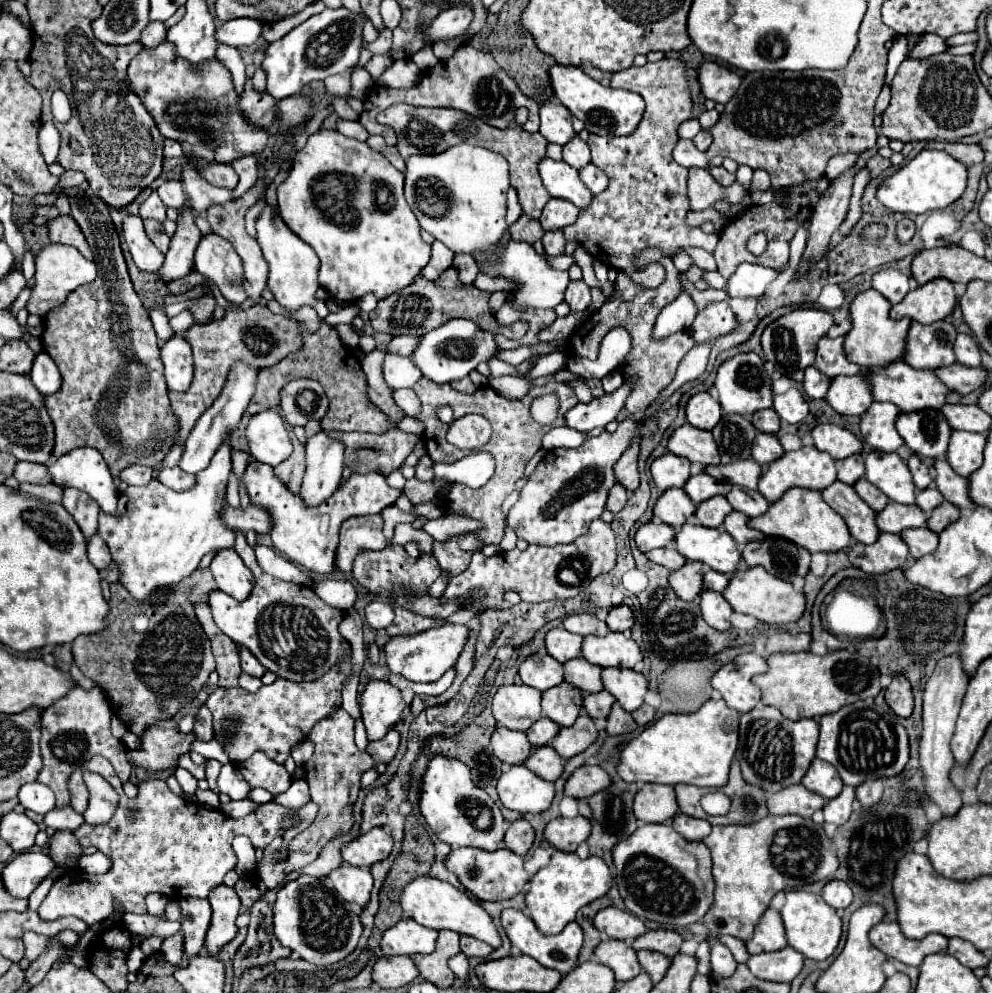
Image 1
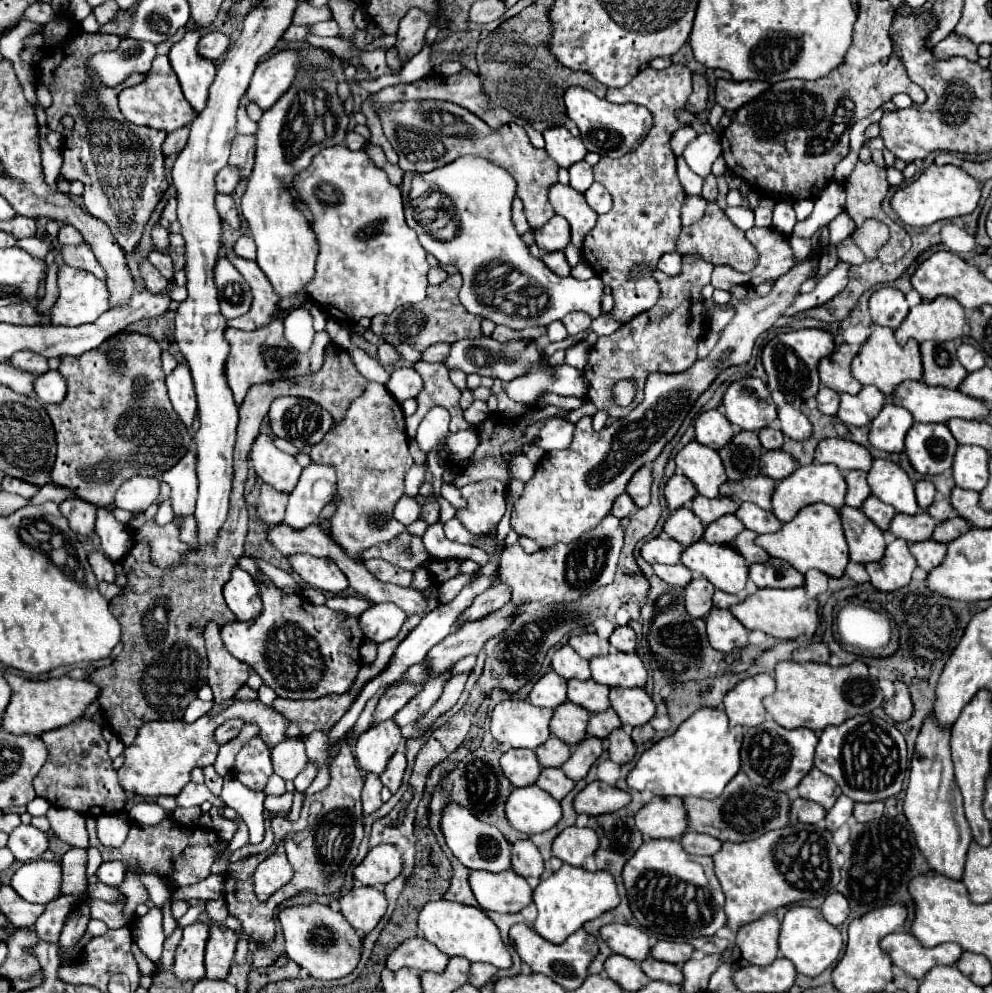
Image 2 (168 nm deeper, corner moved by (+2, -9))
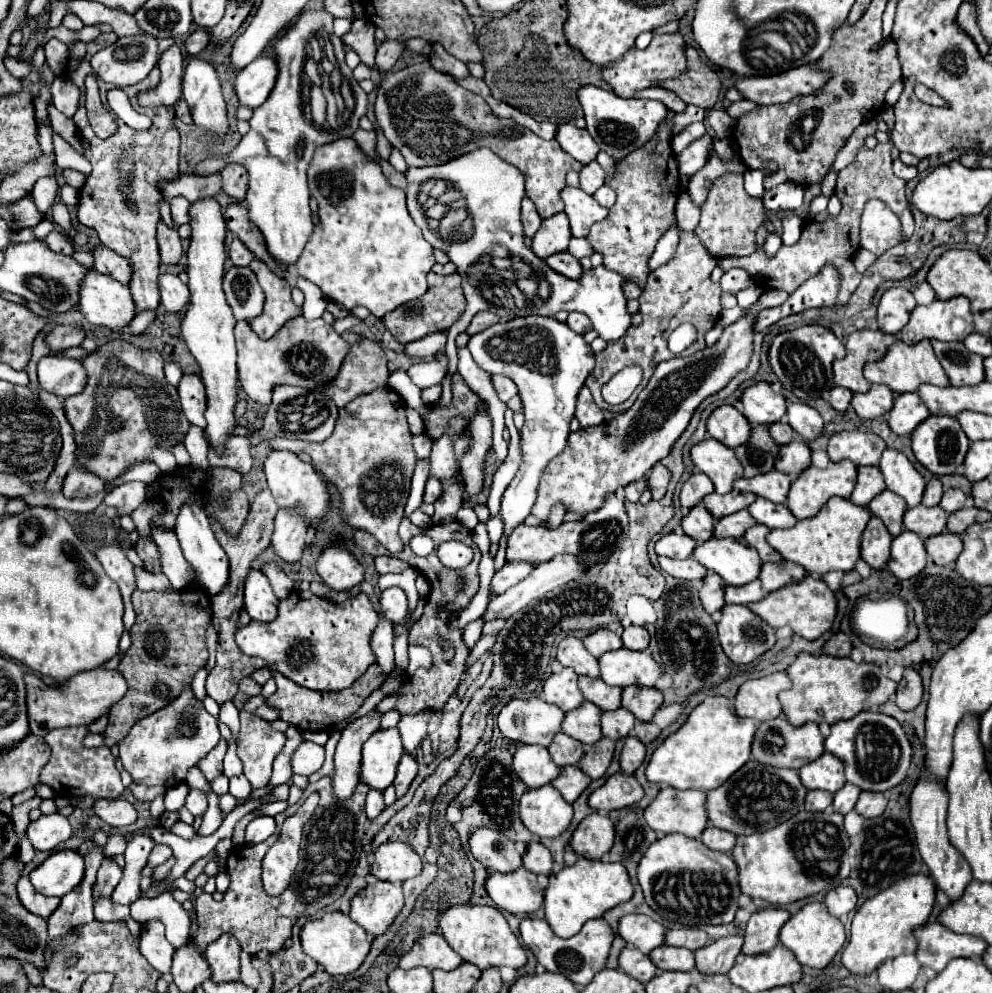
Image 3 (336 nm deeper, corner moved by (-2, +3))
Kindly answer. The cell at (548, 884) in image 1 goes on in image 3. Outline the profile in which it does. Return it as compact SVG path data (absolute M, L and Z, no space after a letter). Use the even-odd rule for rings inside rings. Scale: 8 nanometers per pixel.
M578 858L576 864L564 866L560 872L548 876L548 888L544 892L544 912L546 922L560 938L570 938L578 934L586 920L602 918L602 914L616 904L628 902L634 894L628 872L620 862L604 862L604 860L586 860Z

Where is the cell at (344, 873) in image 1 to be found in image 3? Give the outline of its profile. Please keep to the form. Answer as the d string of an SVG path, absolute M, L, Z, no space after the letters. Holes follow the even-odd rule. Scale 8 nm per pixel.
M376 882L368 884L362 894L352 898L350 918L358 922L370 936L380 936L392 924L404 904L400 884Z

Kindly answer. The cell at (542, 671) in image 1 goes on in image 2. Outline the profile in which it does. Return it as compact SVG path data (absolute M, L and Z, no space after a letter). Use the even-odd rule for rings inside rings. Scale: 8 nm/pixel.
M554 672L542 676L532 688L528 702L540 708L558 708L566 702L566 678L560 678Z

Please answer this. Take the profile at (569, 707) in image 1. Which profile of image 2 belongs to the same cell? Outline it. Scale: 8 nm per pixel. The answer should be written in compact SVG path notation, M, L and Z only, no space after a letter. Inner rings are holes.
M564 702L562 706L558 706L558 710L554 710L550 730L568 746L576 746L588 736L586 734L588 720L590 720L588 710L582 710L582 706L574 706L572 702Z

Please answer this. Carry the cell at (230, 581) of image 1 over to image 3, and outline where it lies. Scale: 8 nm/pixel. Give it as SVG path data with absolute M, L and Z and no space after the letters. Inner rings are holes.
M250 570L244 582L244 608L252 620L270 622L278 612L278 598L272 592L268 578L260 570Z

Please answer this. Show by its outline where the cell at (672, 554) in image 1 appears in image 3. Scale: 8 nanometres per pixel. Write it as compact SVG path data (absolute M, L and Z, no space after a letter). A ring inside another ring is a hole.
M658 556L658 562L660 562L660 568L664 572L668 572L674 578L682 578L682 580L702 580L706 576L706 572L708 572L700 562L696 562L692 558L688 558L688 560L672 560L672 558Z

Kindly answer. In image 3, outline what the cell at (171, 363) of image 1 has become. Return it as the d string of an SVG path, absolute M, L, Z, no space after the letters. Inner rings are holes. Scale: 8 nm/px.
M184 374L178 384L178 394L180 394L180 404L184 410L184 416L204 428L204 410L206 410L206 394L204 394L204 384L196 374Z

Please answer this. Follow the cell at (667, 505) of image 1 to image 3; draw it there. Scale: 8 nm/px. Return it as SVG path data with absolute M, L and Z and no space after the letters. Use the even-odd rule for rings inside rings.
M694 506L690 508L690 512L682 518L682 530L692 536L698 544L706 542L712 536L714 530L714 518L712 514L702 508L702 506Z

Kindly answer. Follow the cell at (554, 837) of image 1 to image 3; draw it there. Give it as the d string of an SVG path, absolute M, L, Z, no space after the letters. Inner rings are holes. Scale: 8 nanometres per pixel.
M592 812L570 836L570 848L584 858L602 858L614 842L614 824L608 816Z

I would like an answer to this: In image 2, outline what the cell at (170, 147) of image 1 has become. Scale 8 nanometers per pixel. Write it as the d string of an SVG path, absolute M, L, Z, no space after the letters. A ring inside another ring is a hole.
M188 126L170 132L168 138L166 138L166 142L164 142L164 154L170 156L170 154L182 152L182 148L186 146L186 140L188 140Z

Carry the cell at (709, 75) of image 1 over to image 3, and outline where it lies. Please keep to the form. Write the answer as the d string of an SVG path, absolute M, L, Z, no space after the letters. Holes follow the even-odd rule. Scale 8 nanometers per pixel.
M800 66L774 76L744 76L736 80L736 88L744 100L756 104L780 104L796 96L806 96L816 92L828 80L828 72L816 70L812 66Z

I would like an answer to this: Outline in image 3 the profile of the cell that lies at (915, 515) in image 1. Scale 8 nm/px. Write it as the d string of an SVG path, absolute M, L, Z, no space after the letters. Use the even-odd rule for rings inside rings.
M914 506L908 508L904 514L904 528L916 532L920 538L928 538L934 534L942 534L946 526L948 514L940 506Z

